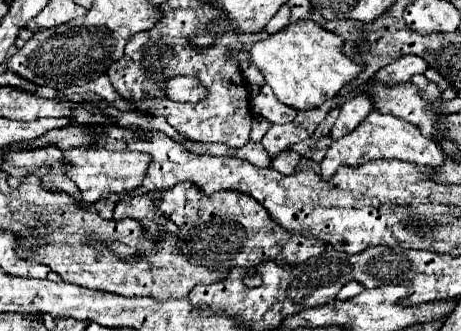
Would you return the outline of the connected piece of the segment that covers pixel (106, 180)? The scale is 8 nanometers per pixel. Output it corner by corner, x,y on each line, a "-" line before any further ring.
78,147
78,149
62,151
62,163
68,165
66,175
76,183
76,187
82,193
82,197
78,201
80,207
88,207
100,199
106,199
108,195
134,191
146,175
150,155
130,153
130,151
108,151
108,149
92,149
90,151
86,147

